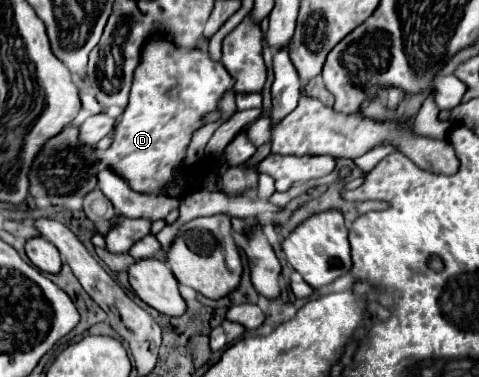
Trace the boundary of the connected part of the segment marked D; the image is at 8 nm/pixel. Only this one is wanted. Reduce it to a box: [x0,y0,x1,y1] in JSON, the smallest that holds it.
[98,36,234,196]

